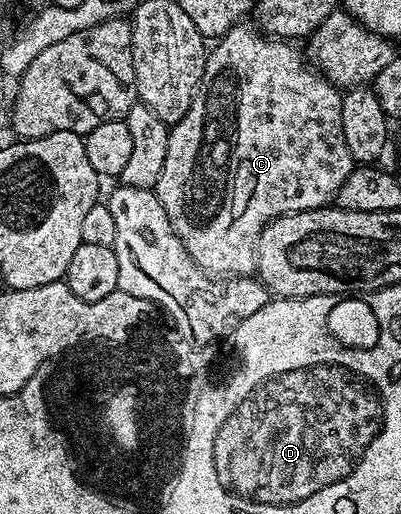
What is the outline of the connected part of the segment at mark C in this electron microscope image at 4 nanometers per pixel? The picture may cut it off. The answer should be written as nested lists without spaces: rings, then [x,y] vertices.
[[[239,23],[233,25],[223,37],[217,38],[218,45],[206,54],[206,66],[202,82],[198,84],[196,95],[184,115],[171,128],[168,139],[168,155],[164,158],[164,168],[160,179],[154,184],[155,195],[160,199],[168,221],[176,235],[184,243],[188,255],[204,272],[218,279],[237,279],[255,272],[258,264],[258,240],[269,221],[275,221],[289,213],[303,213],[313,209],[327,208],[337,198],[340,187],[348,175],[355,169],[356,163],[350,158],[348,143],[344,143],[344,123],[342,122],[342,93],[337,87],[323,77],[309,60],[297,49],[297,44],[286,39],[275,39],[261,31],[253,24]]]

